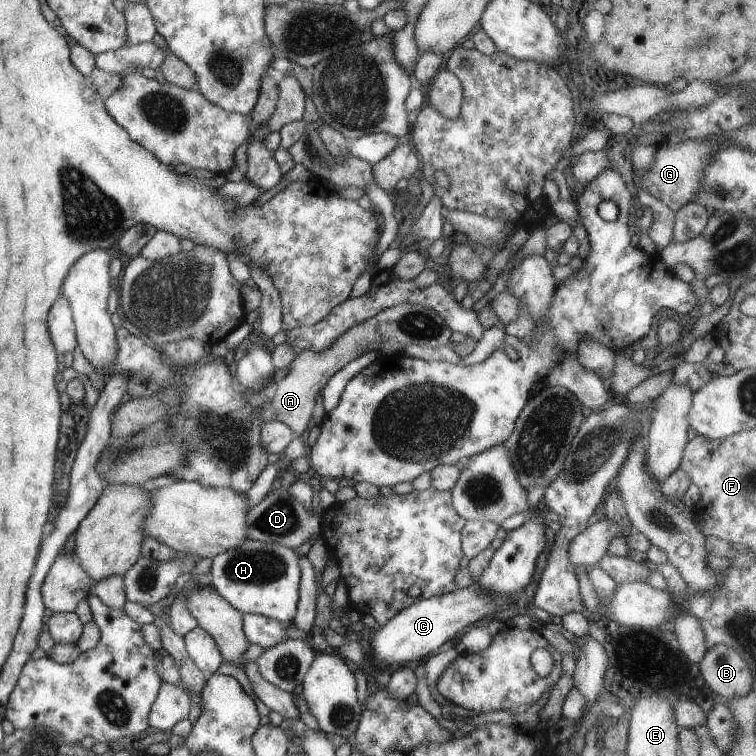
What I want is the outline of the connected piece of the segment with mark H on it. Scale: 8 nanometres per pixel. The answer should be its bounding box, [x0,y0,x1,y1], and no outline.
[209,539,300,624]

